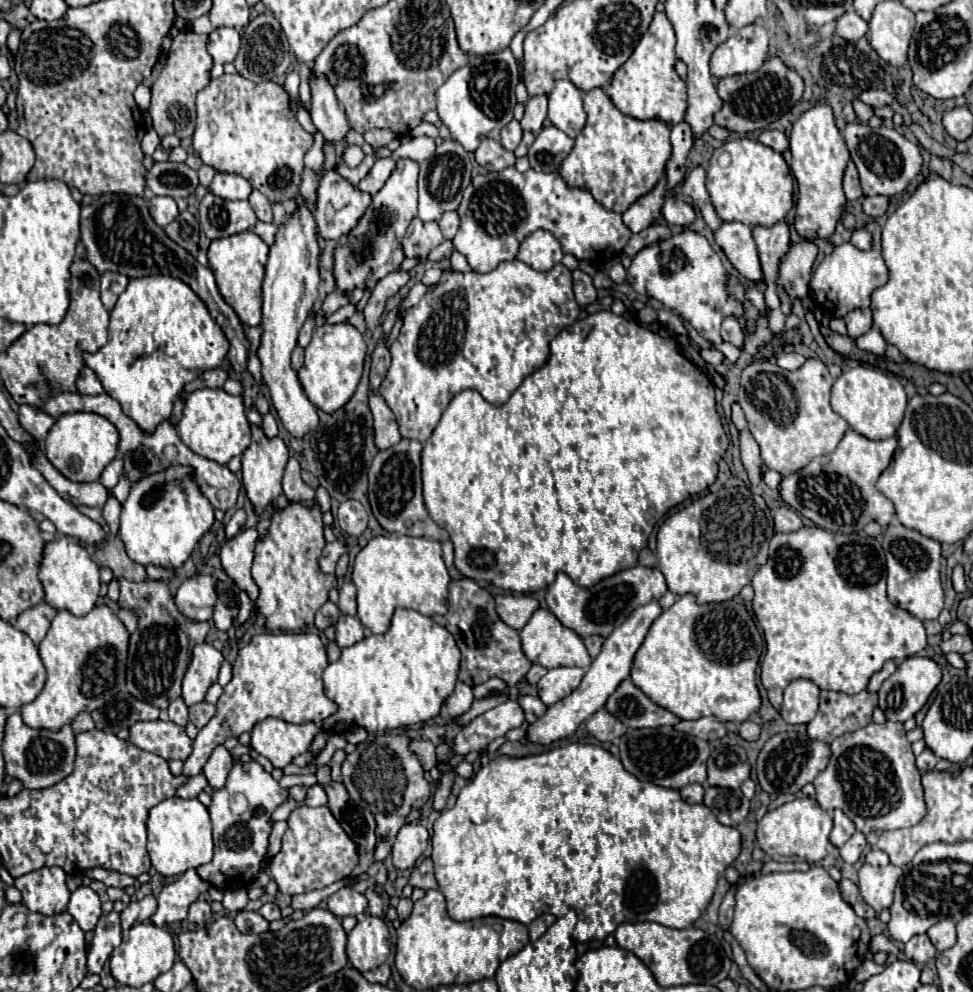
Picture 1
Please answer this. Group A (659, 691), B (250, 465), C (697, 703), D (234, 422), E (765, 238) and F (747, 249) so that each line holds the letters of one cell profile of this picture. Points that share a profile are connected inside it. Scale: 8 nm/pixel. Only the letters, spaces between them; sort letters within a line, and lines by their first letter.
A C
B
D
E
F

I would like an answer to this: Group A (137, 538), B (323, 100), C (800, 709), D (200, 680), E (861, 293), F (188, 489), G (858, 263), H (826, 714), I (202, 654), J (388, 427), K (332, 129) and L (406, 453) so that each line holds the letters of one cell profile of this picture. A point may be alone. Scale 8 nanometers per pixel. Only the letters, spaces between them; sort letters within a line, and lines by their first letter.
A F
B K
C
D I
E G
H
J
L

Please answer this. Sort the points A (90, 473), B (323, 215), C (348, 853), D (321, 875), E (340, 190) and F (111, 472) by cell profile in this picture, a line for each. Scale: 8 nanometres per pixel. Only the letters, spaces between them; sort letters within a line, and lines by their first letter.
A
B E
C D
F

